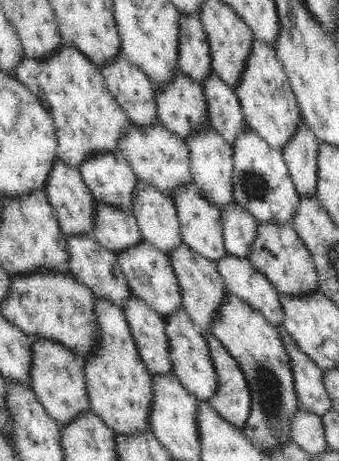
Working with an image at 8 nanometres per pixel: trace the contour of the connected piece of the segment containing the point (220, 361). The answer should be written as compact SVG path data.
M203 333L208 341L219 387L210 397L210 406L231 425L243 429L251 413L251 392L245 374L226 347L211 333Z

